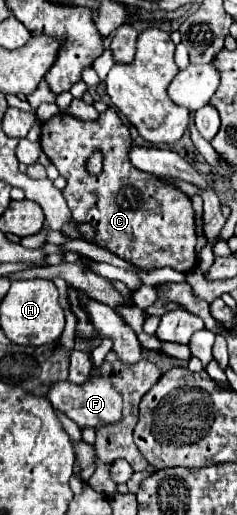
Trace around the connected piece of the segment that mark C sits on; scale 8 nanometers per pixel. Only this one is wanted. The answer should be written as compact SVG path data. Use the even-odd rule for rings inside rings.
M113 107L101 113L97 121L81 121L73 115L59 113L41 125L41 149L67 179L63 195L71 209L73 225L91 223L97 235L93 239L97 247L111 251L141 271L171 267L179 273L189 273L199 263L191 199L155 175L135 169L127 155L129 145L129 129ZM97 149L105 155L103 173L89 175L85 163Z

